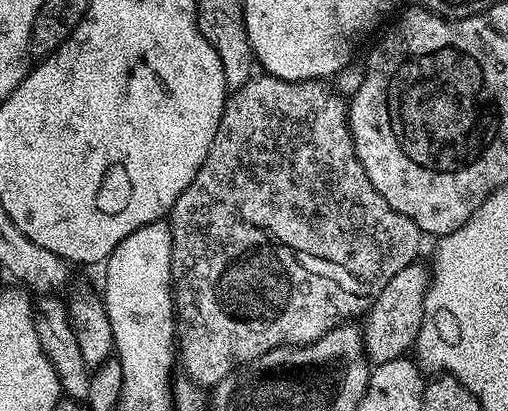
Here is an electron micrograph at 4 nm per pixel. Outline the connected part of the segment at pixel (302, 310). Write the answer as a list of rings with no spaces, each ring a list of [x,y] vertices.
[[[260,73],[249,79],[246,85],[231,92],[224,104],[224,112],[222,113],[222,121],[218,125],[218,133],[206,153],[206,161],[202,161],[202,169],[198,169],[194,181],[184,190],[182,197],[178,197],[176,204],[172,206],[170,212],[170,226],[172,228],[172,282],[174,284],[174,306],[176,309],[178,359],[182,367],[184,363],[183,374],[205,389],[215,388],[217,383],[221,383],[236,368],[244,366],[245,363],[254,362],[255,359],[262,357],[267,351],[274,350],[275,347],[301,347],[310,341],[318,341],[318,337],[330,333],[330,329],[341,327],[343,323],[355,320],[357,318],[355,315],[363,316],[368,308],[372,306],[372,302],[378,297],[378,293],[382,293],[382,289],[386,289],[386,285],[390,282],[390,277],[395,277],[402,269],[406,269],[411,263],[417,262],[418,256],[416,254],[420,251],[422,232],[418,229],[418,225],[414,225],[414,221],[410,221],[410,217],[390,209],[390,205],[386,203],[386,197],[382,197],[382,193],[378,193],[378,189],[374,189],[374,185],[370,183],[370,177],[366,177],[366,169],[362,169],[362,163],[358,161],[356,156],[352,134],[348,128],[348,103],[345,96],[337,95],[335,90],[329,88],[327,91],[324,87],[327,86],[315,79],[304,79],[300,83],[291,83],[267,73]]]

